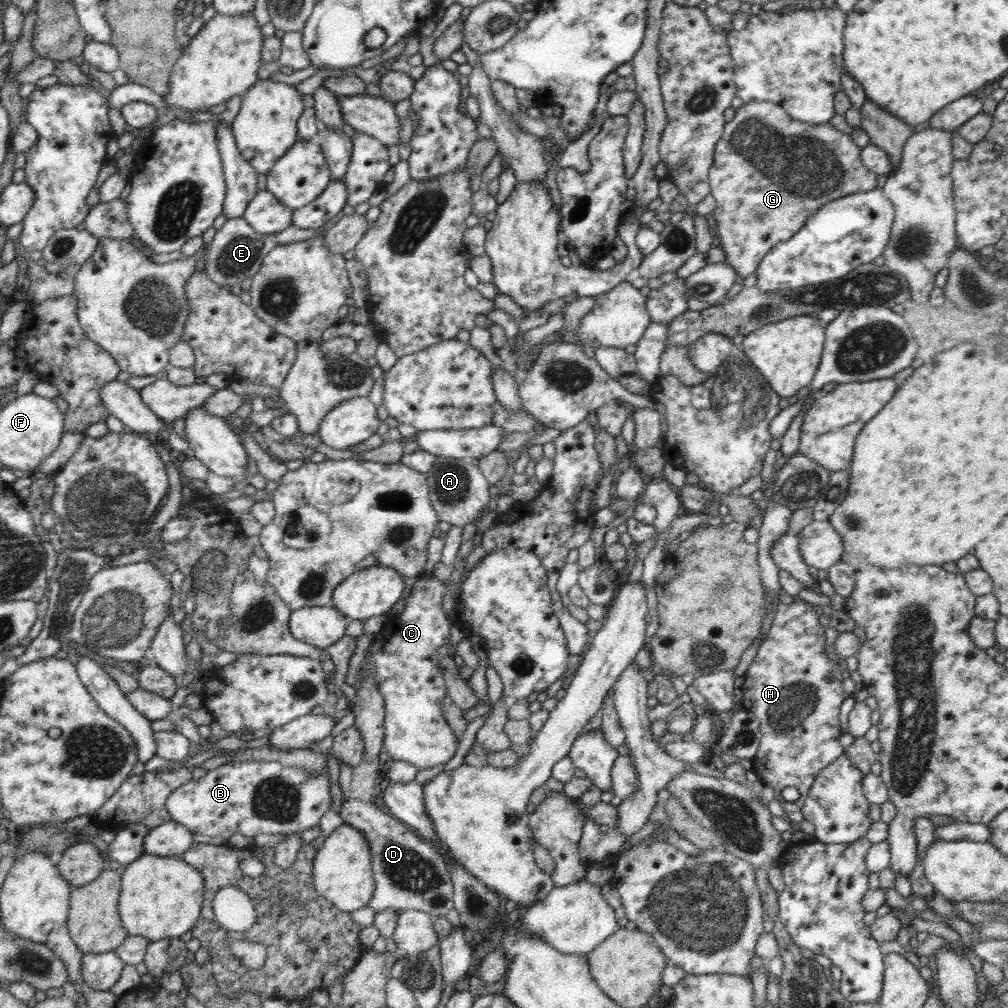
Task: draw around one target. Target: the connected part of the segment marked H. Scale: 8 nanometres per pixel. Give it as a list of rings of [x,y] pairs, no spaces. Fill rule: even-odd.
[[[799,599],[790,604],[779,602],[772,628],[744,675],[742,700],[738,705],[758,718],[762,731],[758,752],[751,760],[751,770],[774,790],[772,795],[787,813],[800,811],[816,777],[826,766],[844,756],[845,749],[838,742],[842,734],[838,714],[842,703],[849,696],[843,689],[842,681],[842,670],[826,656],[826,636],[820,625],[819,609]],[[786,786],[794,786],[799,790],[800,797],[796,801],[788,802],[782,798],[780,792]]]

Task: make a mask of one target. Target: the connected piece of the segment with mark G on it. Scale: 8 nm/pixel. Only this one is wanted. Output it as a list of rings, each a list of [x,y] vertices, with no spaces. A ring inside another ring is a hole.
[[[752,100],[737,108],[733,120],[725,122],[722,138],[716,144],[713,162],[709,169],[709,188],[712,196],[716,199],[713,224],[715,225],[716,240],[720,242],[719,247],[725,252],[725,263],[736,271],[736,275],[743,278],[749,277],[755,273],[760,261],[773,246],[790,240],[800,230],[800,227],[806,225],[809,217],[813,216],[822,206],[850,193],[868,192],[877,189],[877,176],[862,164],[861,152],[862,150],[855,144],[850,135],[834,129],[829,122],[810,124],[801,120],[794,120],[779,104],[767,100]]]

